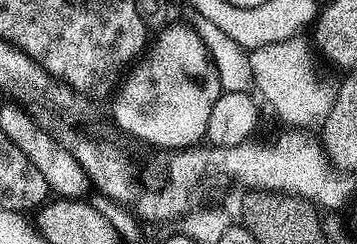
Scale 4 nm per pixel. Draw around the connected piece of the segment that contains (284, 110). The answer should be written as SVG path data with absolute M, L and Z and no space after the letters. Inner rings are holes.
M296 35L283 42L259 47L252 50L249 57L252 84L257 85L266 103L289 124L286 126L297 131L309 131L312 125L320 127L325 124L325 117L333 106L335 89L321 78L313 49L302 37Z

